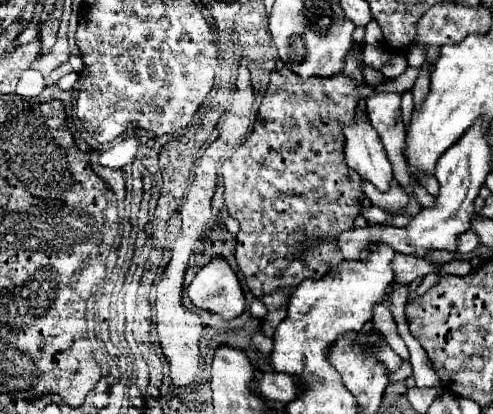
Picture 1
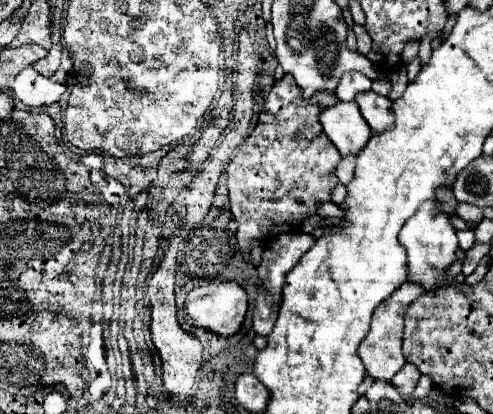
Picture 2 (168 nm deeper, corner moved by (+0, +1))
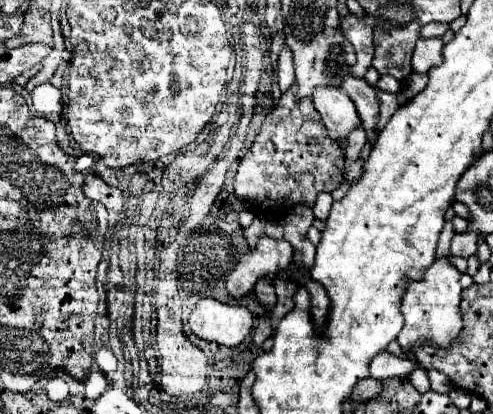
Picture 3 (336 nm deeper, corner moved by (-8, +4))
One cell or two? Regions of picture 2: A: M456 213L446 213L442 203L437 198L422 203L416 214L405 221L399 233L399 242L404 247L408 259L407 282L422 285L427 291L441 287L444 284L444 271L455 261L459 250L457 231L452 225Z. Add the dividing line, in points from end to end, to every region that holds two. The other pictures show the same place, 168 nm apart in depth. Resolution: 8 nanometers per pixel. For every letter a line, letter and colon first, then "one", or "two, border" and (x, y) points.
A: one

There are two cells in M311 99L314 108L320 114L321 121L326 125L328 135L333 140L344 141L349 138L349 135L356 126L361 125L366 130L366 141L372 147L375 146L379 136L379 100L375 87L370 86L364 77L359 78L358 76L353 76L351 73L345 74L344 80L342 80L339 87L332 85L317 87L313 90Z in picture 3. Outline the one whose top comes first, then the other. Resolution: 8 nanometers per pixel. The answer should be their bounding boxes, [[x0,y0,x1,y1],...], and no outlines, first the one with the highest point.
[[339,73,379,147],[311,87,361,141]]

